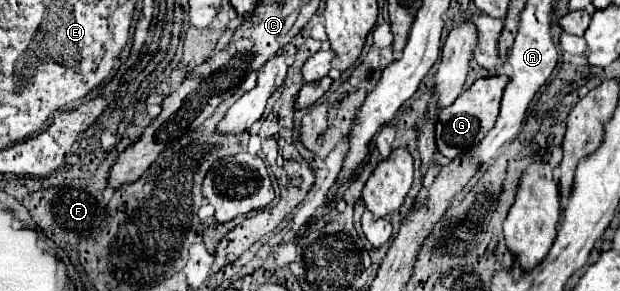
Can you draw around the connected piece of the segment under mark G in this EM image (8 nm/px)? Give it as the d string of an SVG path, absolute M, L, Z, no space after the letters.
M492 75L492 77L478 79L478 81L474 81L474 85L468 91L464 91L454 101L454 105L440 111L438 125L436 125L436 145L444 157L448 157L448 159L458 157L466 149L470 149L478 141L482 141L482 137L486 137L486 133L490 129L494 129L498 113L500 113L502 93L508 83L510 83L508 75Z

